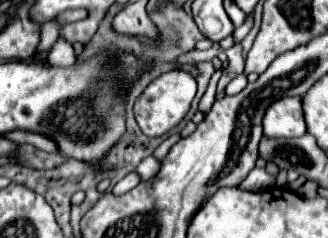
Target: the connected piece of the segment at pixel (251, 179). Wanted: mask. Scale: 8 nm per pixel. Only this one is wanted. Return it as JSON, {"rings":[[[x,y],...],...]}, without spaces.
{"rings":[[[255,168],[243,182],[241,188],[249,190],[249,192],[261,192],[261,190],[269,190],[275,186],[275,176],[271,176],[265,168]]]}

